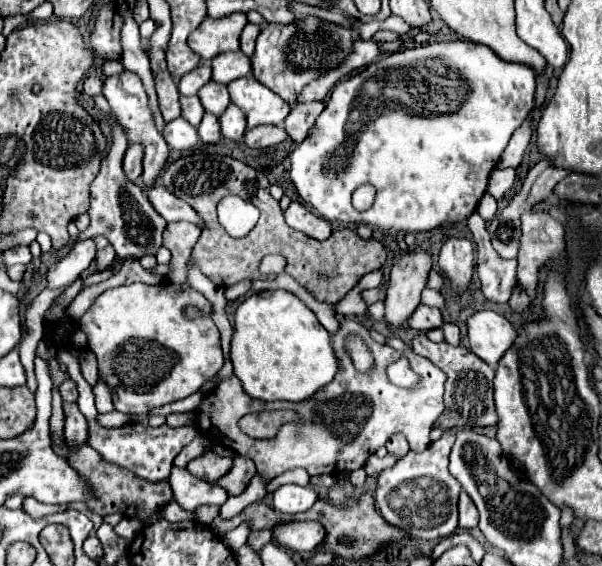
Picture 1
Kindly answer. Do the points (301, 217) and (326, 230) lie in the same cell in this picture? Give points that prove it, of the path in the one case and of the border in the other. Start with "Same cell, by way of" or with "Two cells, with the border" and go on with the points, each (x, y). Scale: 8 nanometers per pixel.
Same cell, by way of (313, 220)

